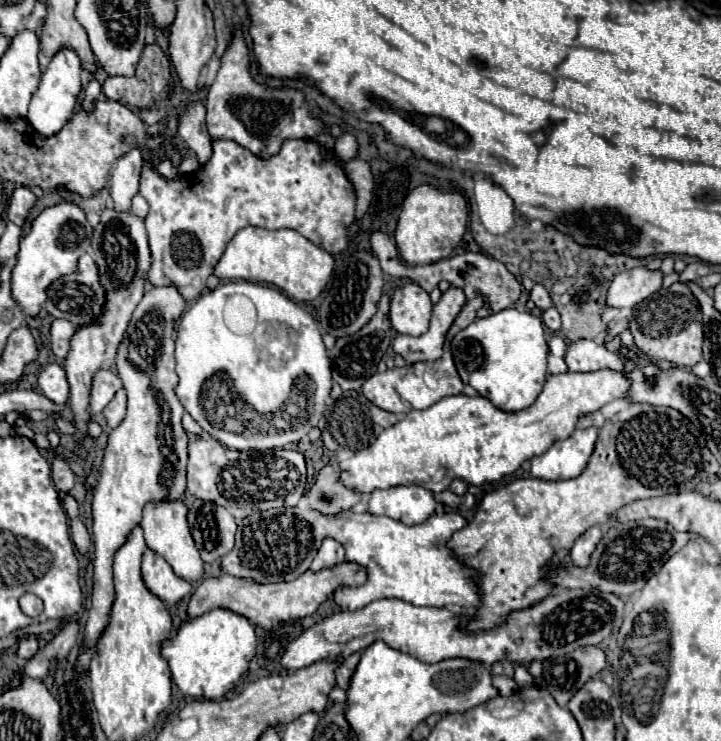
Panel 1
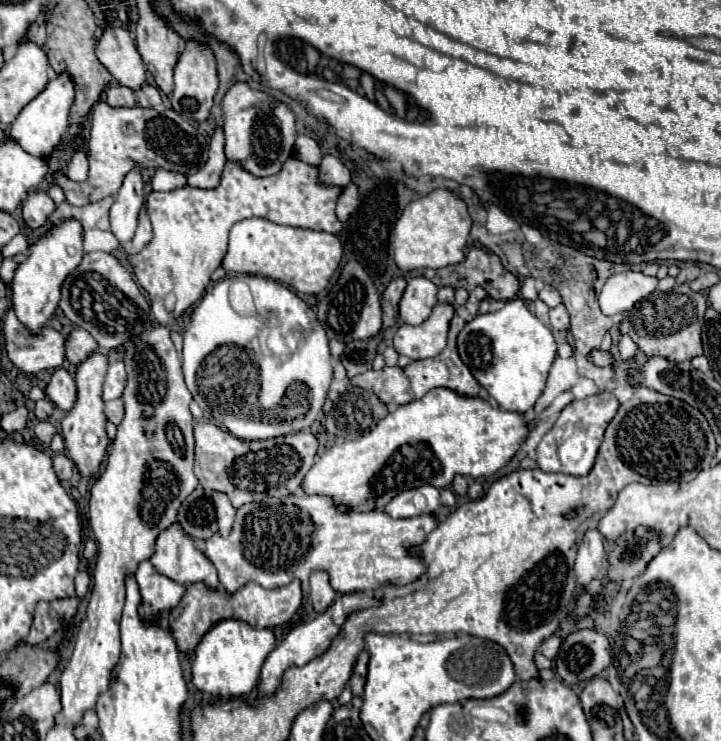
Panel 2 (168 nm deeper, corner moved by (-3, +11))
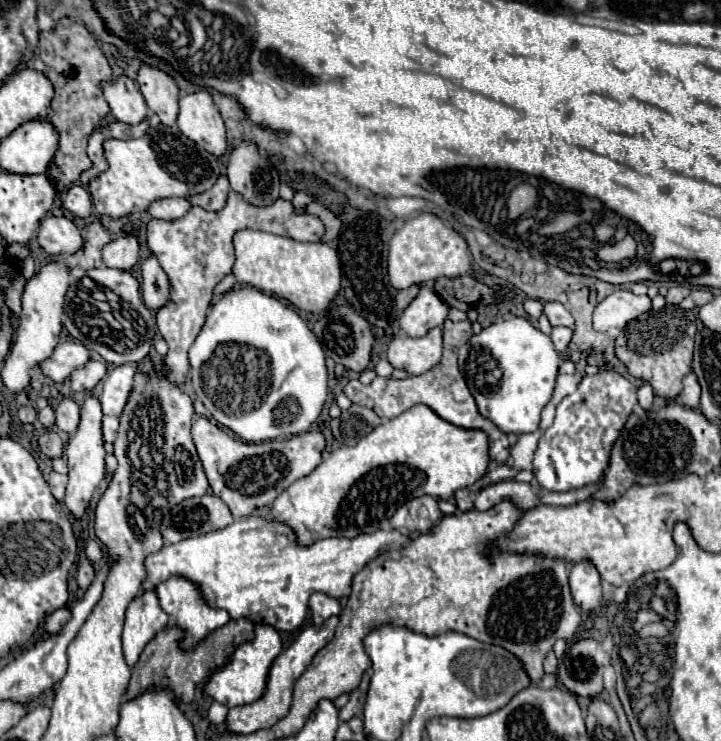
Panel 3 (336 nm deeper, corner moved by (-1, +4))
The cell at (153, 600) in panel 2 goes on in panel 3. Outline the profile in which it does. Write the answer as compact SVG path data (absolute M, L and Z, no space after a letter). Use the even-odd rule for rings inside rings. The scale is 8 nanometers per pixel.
M142 592L126 610L126 624L122 632L122 650L126 664L132 668L144 646L168 626L168 616L160 608L154 592Z

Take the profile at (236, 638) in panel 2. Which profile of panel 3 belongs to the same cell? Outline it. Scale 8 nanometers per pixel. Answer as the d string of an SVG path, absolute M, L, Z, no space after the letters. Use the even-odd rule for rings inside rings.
M258 624L254 628L254 636L256 636L254 640L244 642L236 648L236 652L232 654L232 660L224 668L220 668L220 672L214 672L208 686L206 686L206 692L216 702L220 702L228 708L242 706L242 704L252 704L264 694L270 666L272 666L274 658L282 652L282 640L280 640L280 634L278 634L276 628Z

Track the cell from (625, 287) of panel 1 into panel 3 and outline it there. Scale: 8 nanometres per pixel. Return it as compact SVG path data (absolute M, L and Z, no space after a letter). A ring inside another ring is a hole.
M618 290L602 300L594 310L594 328L598 332L606 332L610 328L622 330L630 320L650 310L648 296L634 296L628 290Z

